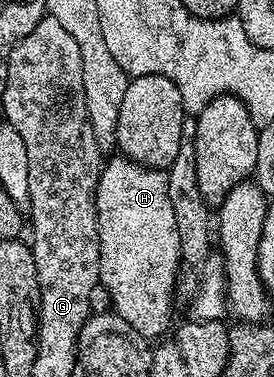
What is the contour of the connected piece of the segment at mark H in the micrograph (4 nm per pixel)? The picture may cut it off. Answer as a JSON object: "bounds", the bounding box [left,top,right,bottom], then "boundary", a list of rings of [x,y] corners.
{"bounds":[94,155,180,339],"boundary":[[[115,155],[102,166],[98,180],[98,190],[94,196],[94,206],[98,209],[98,238],[100,239],[101,288],[106,288],[110,296],[113,312],[132,323],[140,335],[148,339],[158,339],[170,325],[170,312],[176,302],[178,267],[180,255],[180,231],[176,225],[176,215],[172,213],[172,199],[168,199],[168,179],[160,169],[149,169],[129,157]]]}

